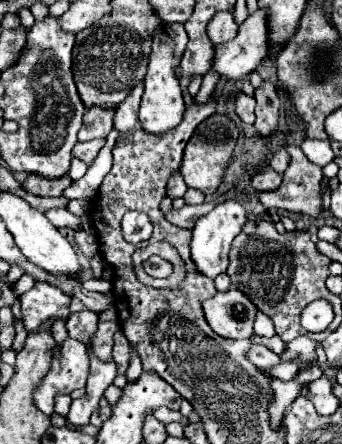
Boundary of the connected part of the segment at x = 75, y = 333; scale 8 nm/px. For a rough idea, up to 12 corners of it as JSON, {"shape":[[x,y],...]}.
{"shape":[[92,310],[74,312],[66,320],[70,338],[88,344],[98,332]]}

